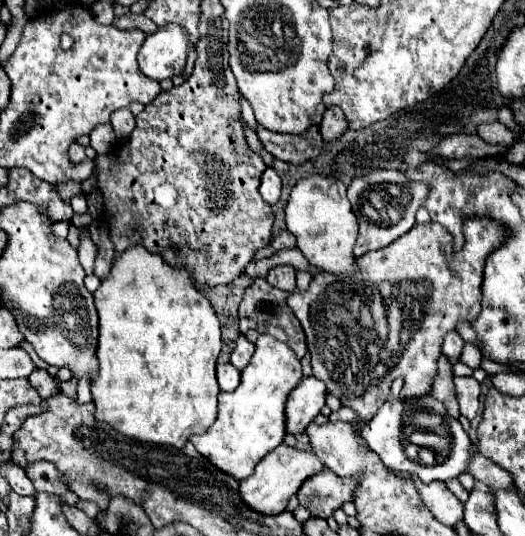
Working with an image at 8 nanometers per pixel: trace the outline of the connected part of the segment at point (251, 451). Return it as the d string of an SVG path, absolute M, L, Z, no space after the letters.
M269 334L255 342L255 354L241 372L241 384L231 394L219 394L217 420L205 434L193 434L189 440L221 472L245 480L253 474L257 462L277 448L285 438L285 402L301 380L301 362Z

